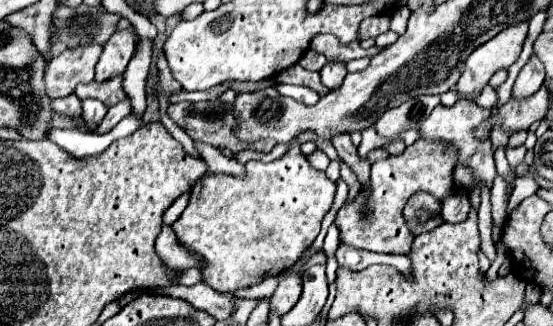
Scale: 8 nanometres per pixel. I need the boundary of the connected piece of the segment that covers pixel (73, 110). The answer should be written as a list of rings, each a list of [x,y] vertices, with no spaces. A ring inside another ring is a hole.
[[[70,94],[66,98],[56,98],[52,100],[52,108],[60,114],[66,114],[66,116],[74,116],[74,118],[80,118],[80,100]]]

